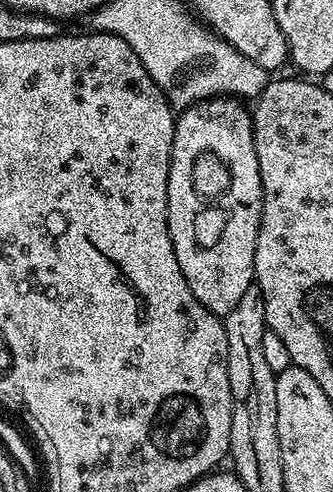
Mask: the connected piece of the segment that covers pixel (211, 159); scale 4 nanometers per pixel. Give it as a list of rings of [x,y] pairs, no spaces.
[[[205,99],[176,116],[167,197],[169,236],[191,293],[212,315],[229,315],[239,297],[254,286],[253,258],[261,224],[253,116],[242,100]]]

